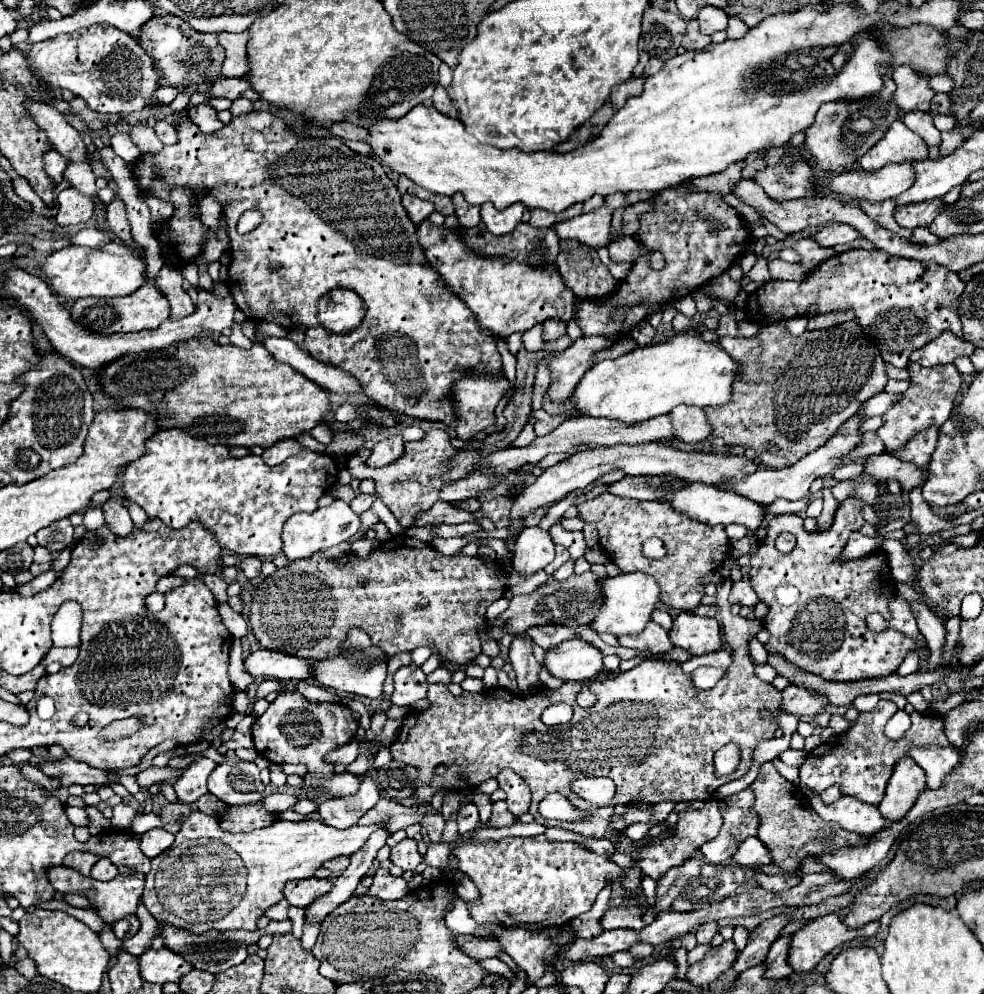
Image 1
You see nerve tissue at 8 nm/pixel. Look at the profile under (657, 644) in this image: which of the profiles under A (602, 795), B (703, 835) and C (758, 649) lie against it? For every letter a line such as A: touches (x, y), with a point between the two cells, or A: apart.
A: apart
B: apart
C: apart

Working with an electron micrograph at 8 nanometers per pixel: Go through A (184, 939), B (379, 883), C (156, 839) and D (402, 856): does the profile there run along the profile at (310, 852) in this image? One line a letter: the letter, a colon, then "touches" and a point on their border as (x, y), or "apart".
A: touches (207, 930)
B: apart
C: touches (166, 849)
D: apart

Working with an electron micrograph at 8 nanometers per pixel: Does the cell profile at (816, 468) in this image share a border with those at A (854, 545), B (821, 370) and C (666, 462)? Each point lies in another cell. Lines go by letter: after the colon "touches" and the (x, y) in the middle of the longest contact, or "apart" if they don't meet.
A: apart
B: touches (824, 443)
C: touches (740, 478)

